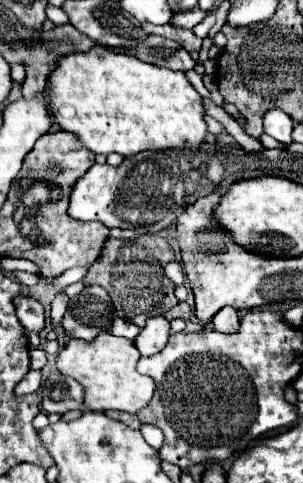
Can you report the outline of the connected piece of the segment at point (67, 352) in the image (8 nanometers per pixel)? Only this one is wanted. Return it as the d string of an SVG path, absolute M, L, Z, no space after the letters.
M103 331L103 335L97 335L93 341L69 339L69 343L57 355L57 369L63 375L75 377L85 387L87 409L91 411L117 409L137 413L143 407L147 407L155 391L155 381L147 375L137 373L135 369L139 357L141 355L133 341Z

